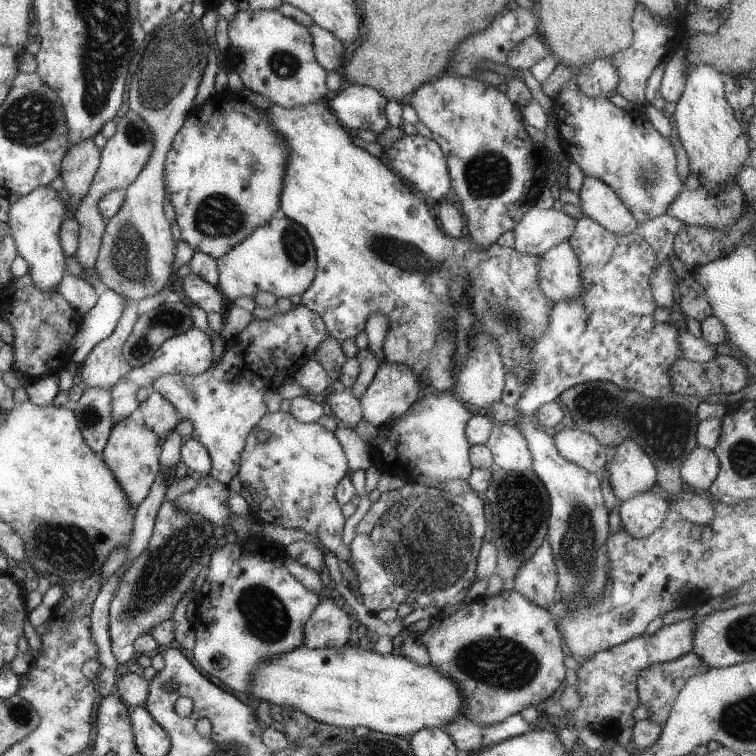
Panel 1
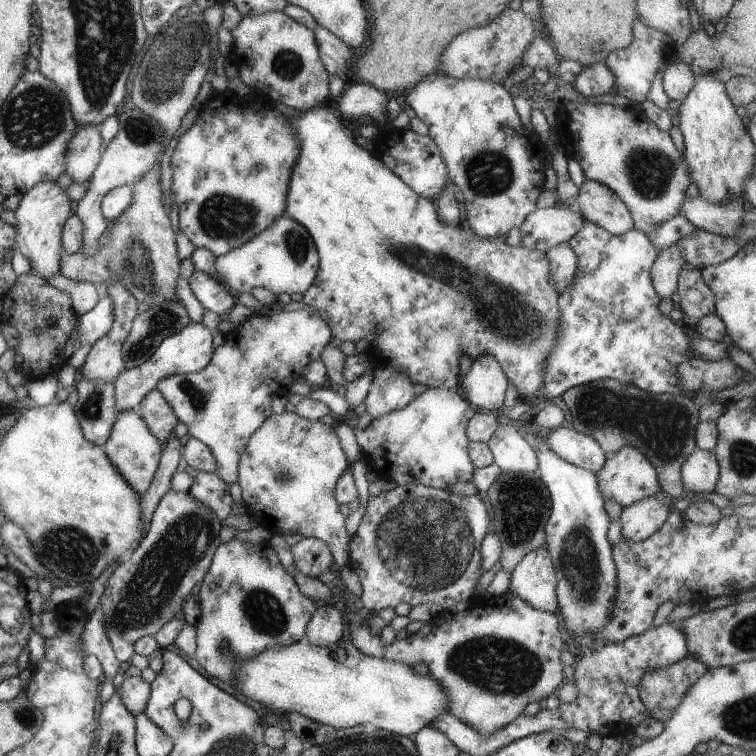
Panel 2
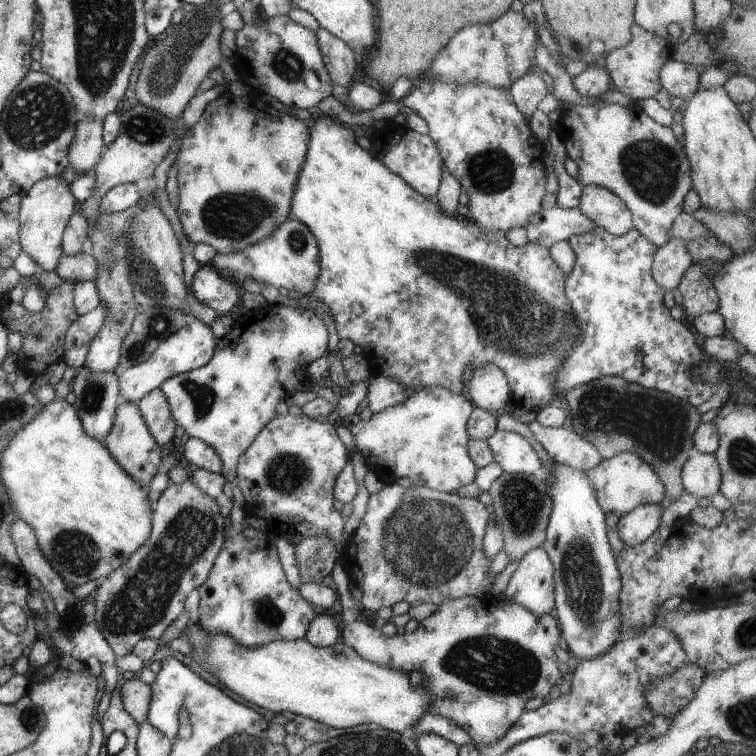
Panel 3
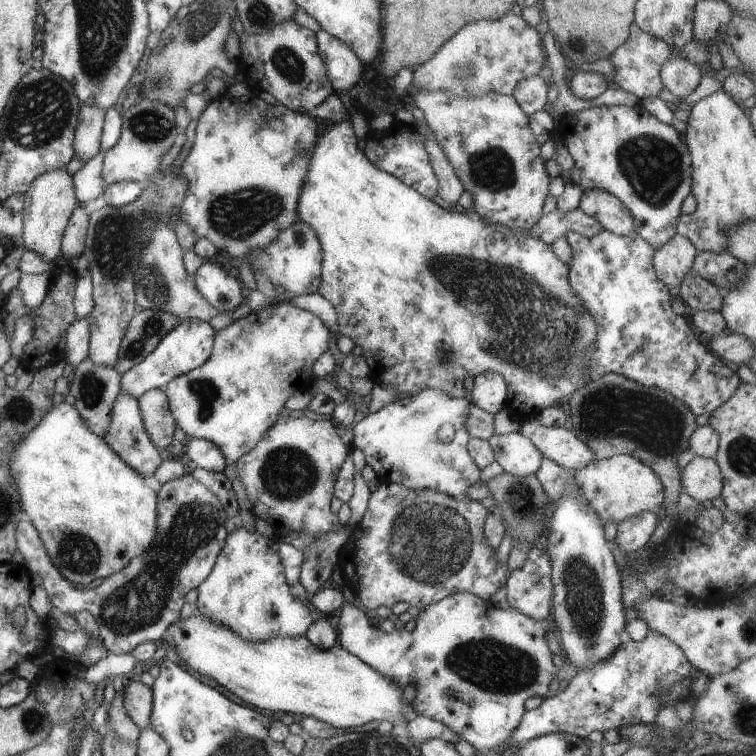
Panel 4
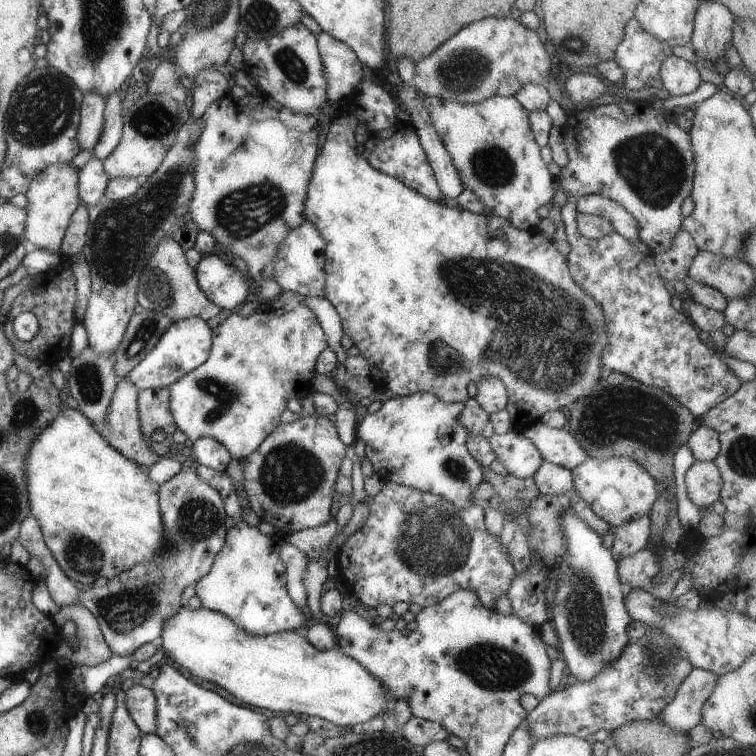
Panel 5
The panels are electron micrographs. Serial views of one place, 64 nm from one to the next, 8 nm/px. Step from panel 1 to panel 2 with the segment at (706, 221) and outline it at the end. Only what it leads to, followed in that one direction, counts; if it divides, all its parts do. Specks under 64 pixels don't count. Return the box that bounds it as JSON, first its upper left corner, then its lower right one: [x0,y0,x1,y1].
[678,195,746,236]

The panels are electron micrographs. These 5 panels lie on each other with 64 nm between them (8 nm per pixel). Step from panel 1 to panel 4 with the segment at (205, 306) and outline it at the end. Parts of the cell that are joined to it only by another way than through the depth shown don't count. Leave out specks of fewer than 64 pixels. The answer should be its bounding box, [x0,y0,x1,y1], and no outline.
[193,259,246,313]

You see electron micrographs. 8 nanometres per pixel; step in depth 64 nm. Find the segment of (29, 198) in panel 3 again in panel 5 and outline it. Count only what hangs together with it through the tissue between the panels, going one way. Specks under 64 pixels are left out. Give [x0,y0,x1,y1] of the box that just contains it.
[24,163,81,251]

